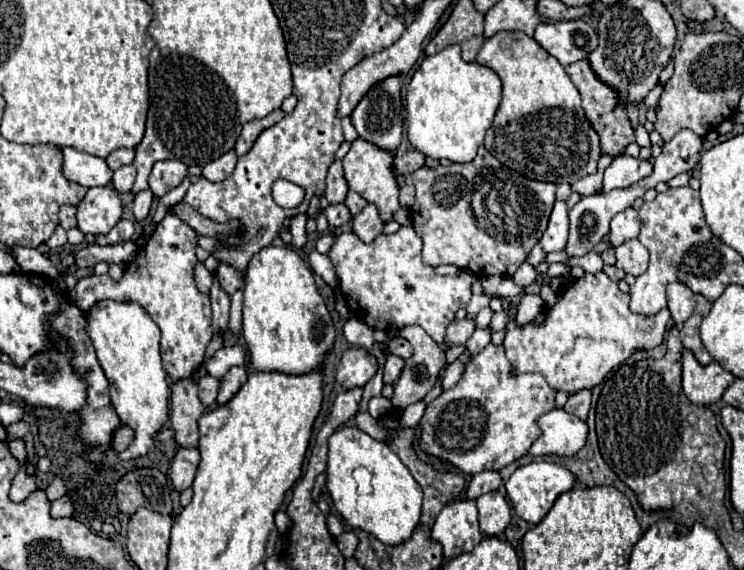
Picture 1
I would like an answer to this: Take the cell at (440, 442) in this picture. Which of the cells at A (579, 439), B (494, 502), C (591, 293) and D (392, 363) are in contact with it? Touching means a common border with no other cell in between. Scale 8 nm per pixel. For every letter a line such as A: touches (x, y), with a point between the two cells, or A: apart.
A: touches (539, 427)
B: apart
C: touches (527, 372)
D: apart

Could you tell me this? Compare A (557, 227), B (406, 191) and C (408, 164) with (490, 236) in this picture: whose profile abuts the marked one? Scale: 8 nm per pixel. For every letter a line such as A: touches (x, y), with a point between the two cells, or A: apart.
A: touches (547, 222)
B: touches (414, 194)
C: touches (417, 169)

